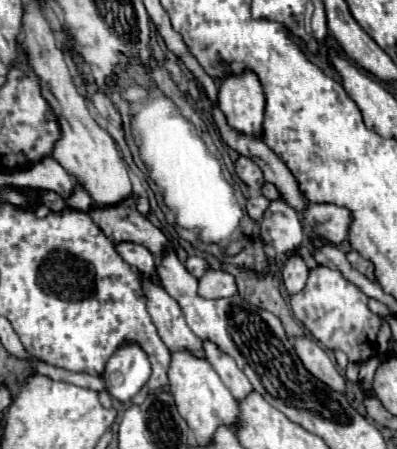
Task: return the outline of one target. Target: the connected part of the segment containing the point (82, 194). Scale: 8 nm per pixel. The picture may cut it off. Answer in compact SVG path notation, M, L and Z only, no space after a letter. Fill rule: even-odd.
M74 183L74 189L72 189L72 195L68 199L64 199L64 203L68 207L74 207L78 211L88 211L92 207L92 197L88 195L88 191L80 185L80 183Z

